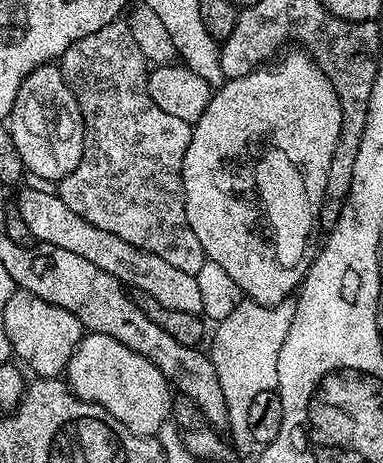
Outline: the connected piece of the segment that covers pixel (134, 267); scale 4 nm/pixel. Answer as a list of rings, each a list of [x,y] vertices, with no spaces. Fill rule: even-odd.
[[[45,189],[23,190],[17,197],[17,213],[26,231],[34,237],[34,242],[63,247],[63,251],[75,251],[75,255],[83,255],[83,259],[95,263],[95,267],[107,271],[122,285],[130,290],[137,289],[138,294],[151,295],[155,303],[163,303],[163,307],[171,307],[171,311],[202,312],[203,291],[199,291],[194,274],[179,271],[179,267],[171,267],[167,259],[159,259],[159,255],[135,247],[119,239],[119,235],[111,235],[111,231],[103,231],[87,223],[87,219],[75,215],[75,211],[71,211],[71,207],[67,207],[67,203],[63,203],[56,192],[49,190],[48,193]]]

